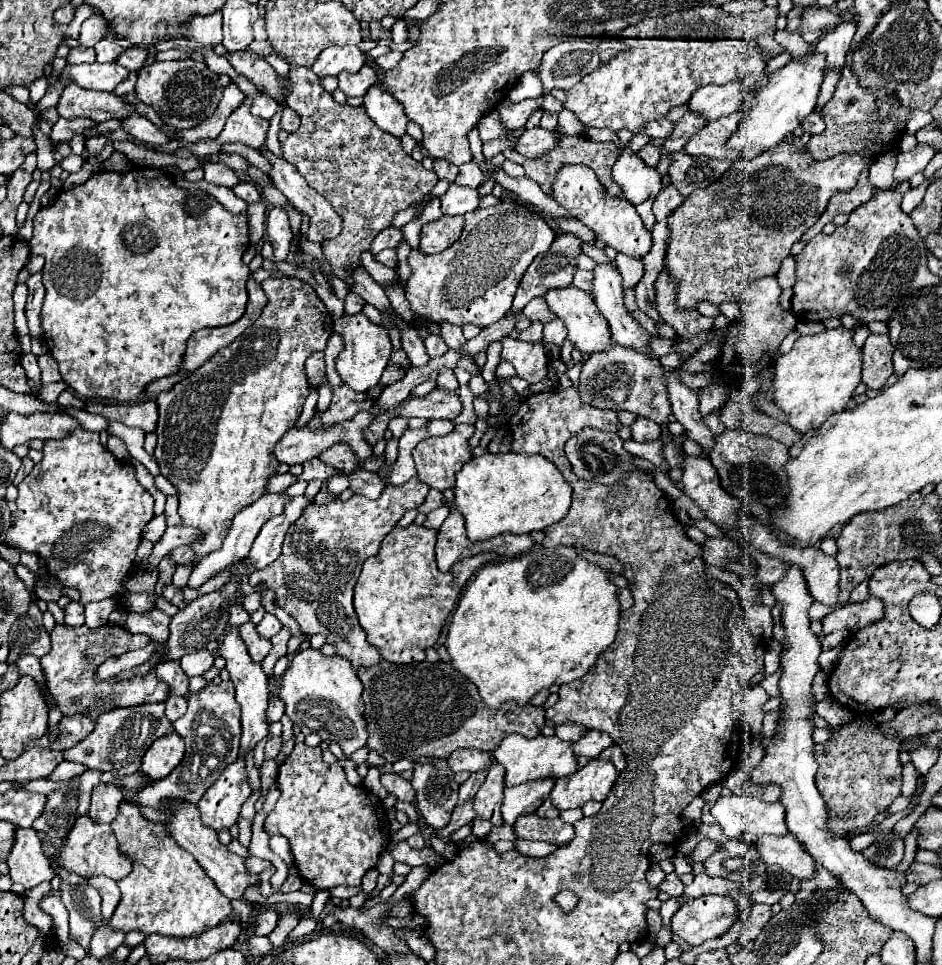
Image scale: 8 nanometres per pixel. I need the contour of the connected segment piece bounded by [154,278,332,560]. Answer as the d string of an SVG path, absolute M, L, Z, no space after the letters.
M284 278L264 280L262 288L268 296L268 306L264 308L262 316L248 330L244 330L238 340L226 348L220 348L208 362L200 366L200 370L194 370L170 392L158 394L156 400L160 418L156 428L158 446L154 456L160 464L162 476L166 476L178 488L178 514L182 522L204 532L204 538L192 544L198 560L212 550L218 550L228 534L234 514L264 494L264 486L278 466L272 450L300 418L304 400L308 396L308 376L304 372L304 362L312 352L324 350L328 336L332 334L332 318L310 284L298 278Z

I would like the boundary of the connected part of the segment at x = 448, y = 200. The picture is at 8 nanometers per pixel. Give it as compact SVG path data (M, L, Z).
M452 184L448 188L448 192L444 196L440 196L440 200L442 200L442 214L446 214L446 216L468 214L468 212L476 210L480 204L476 190L468 190L468 188L462 188L456 184Z

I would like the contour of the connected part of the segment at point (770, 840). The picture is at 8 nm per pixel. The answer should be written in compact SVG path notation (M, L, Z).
M792 834L762 836L756 842L756 848L768 866L782 866L782 870L786 870L794 878L808 880L816 874L814 860L808 858L808 854L804 854L804 848L796 842L796 838L792 838Z

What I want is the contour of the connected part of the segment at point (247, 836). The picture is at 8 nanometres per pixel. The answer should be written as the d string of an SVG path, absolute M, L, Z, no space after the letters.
M260 791L253 792L242 805L237 824L239 826L238 841L249 847L252 837L252 823L255 816L255 803L260 797Z

